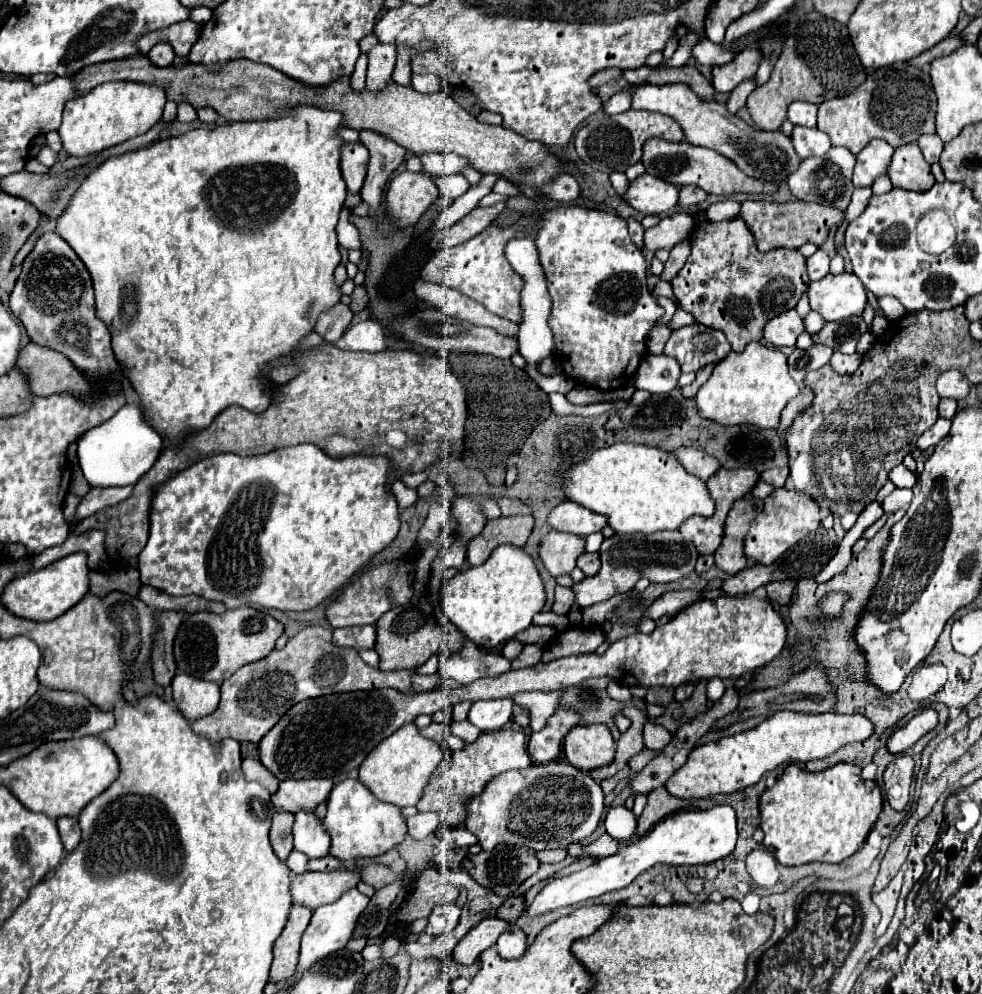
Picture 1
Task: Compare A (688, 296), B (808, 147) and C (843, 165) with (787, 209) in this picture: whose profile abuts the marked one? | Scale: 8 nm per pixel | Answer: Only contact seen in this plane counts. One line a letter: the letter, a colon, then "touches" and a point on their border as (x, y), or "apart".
A: touches (755, 239)
B: apart
C: touches (820, 204)

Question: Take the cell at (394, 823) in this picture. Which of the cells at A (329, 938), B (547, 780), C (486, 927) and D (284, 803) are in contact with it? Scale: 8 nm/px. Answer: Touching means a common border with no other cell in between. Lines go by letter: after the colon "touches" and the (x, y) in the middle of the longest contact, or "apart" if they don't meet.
A: apart
B: apart
C: apart
D: touches (331, 790)

